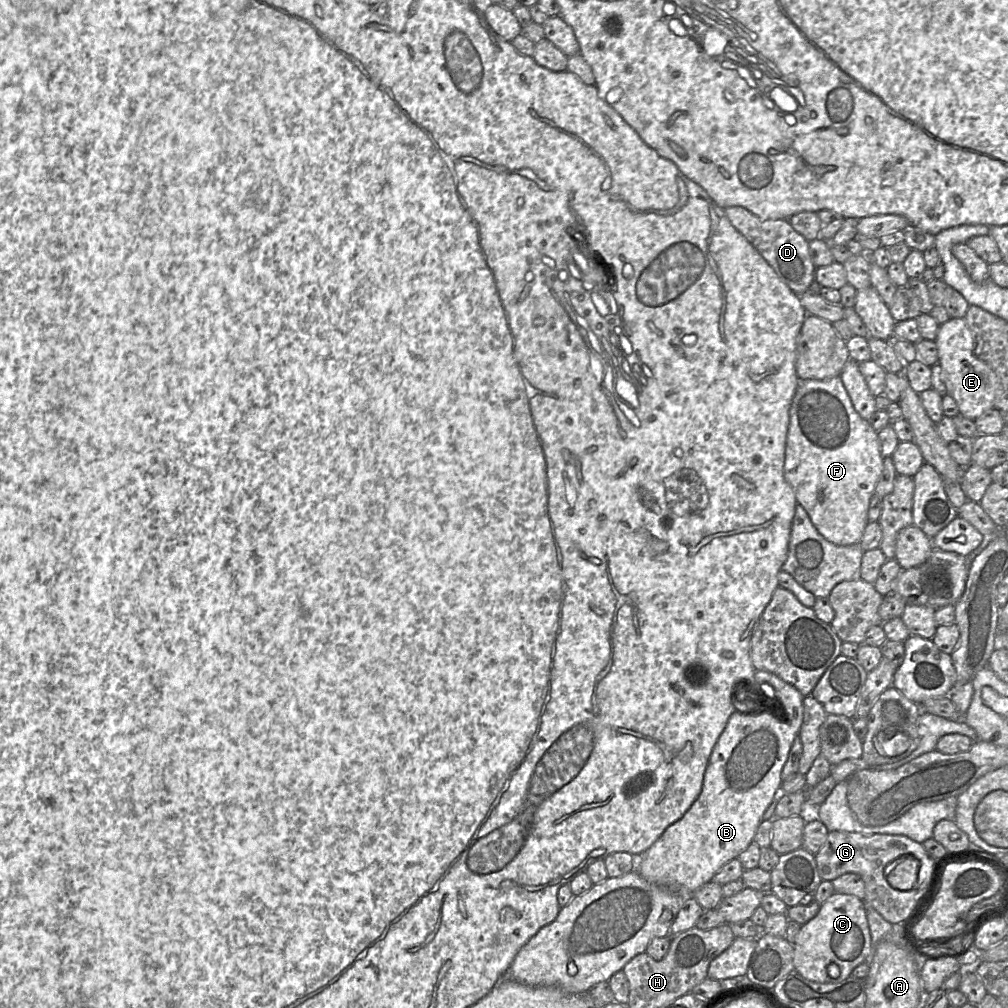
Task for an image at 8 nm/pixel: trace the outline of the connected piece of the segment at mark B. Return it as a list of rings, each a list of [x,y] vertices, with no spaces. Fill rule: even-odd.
[[[756,670],[753,676],[753,681],[750,682],[751,686],[744,687],[744,690],[748,693],[754,693],[755,698],[761,697],[762,702],[753,703],[748,701],[748,710],[745,711],[743,709],[743,700],[739,702],[740,694],[738,690],[738,710],[731,714],[726,724],[725,729],[721,733],[718,738],[713,750],[711,752],[708,765],[706,767],[703,784],[701,788],[701,792],[697,799],[693,802],[691,807],[687,810],[687,812],[676,822],[671,824],[669,827],[665,829],[663,834],[640,856],[636,858],[636,871],[642,878],[646,881],[666,887],[671,891],[677,892],[682,896],[693,896],[693,893],[699,889],[704,884],[710,882],[713,876],[729,861],[732,859],[738,858],[738,856],[744,852],[748,846],[753,842],[755,833],[761,821],[763,820],[763,815],[767,808],[770,806],[774,799],[774,795],[780,791],[780,787],[782,784],[782,769],[787,761],[787,757],[793,741],[797,736],[799,736],[801,724],[803,721],[803,698],[804,696],[799,692],[799,690],[793,686],[792,684],[784,681],[777,675],[767,672]]]

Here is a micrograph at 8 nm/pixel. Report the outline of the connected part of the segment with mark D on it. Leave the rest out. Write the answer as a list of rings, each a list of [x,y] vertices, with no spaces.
[[[731,206],[724,209],[731,224],[757,249],[777,276],[796,295],[806,292],[815,282],[815,271],[809,241],[798,233],[787,219],[760,219],[744,207]]]

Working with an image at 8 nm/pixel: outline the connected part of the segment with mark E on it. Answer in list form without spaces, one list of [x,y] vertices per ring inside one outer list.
[[[950,318],[941,324],[935,339],[938,364],[945,372],[946,393],[956,402],[959,414],[975,421],[994,408],[997,391],[995,372],[974,354],[974,336],[964,318]]]

